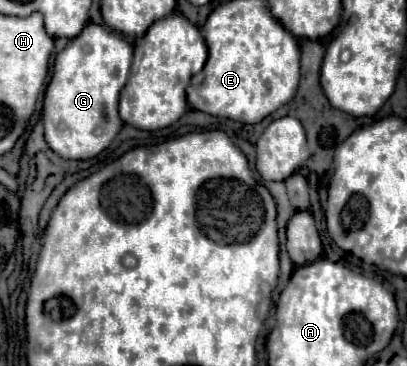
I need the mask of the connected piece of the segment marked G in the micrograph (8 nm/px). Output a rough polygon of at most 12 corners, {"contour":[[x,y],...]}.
{"contour":[[88,23],[56,55],[42,123],[64,159],[122,129],[132,45]]}

